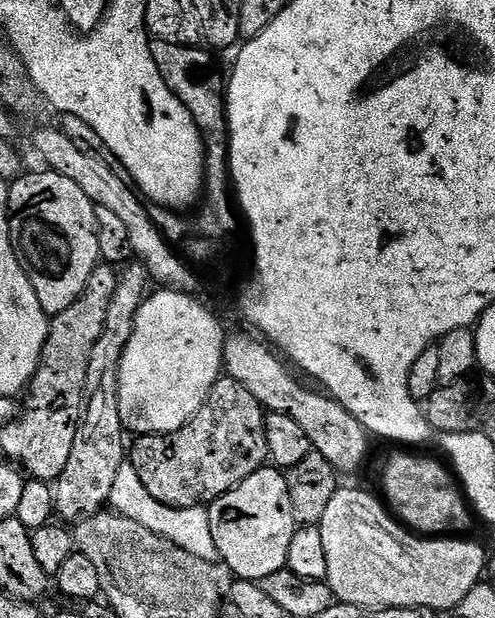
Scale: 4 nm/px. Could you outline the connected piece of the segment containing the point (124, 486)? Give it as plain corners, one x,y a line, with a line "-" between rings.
126,461
119,469
119,474
115,476
115,486
111,489
108,506
131,521
139,521
143,529
151,529
151,533
162,535
164,539
169,539
175,545
187,549
187,553
211,565
218,562
219,556
215,536
211,533
208,510
205,507
172,507
163,505
163,501
155,501
155,497
147,493
143,481
139,481
139,473
135,473
132,462

